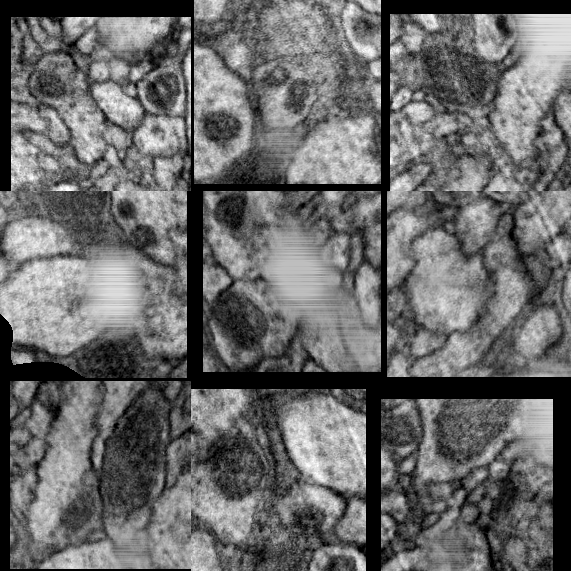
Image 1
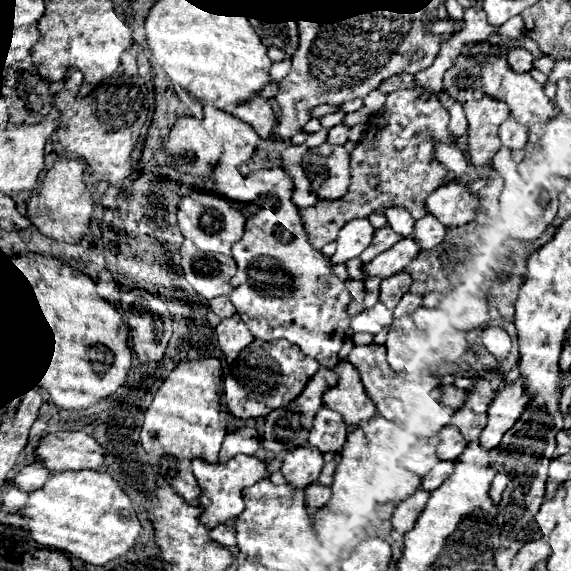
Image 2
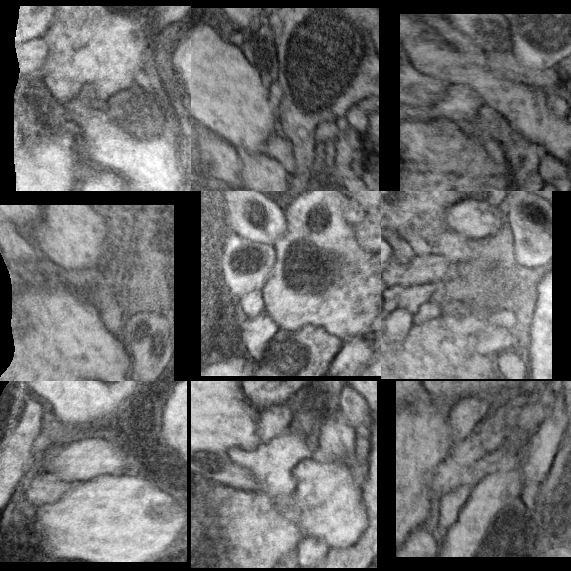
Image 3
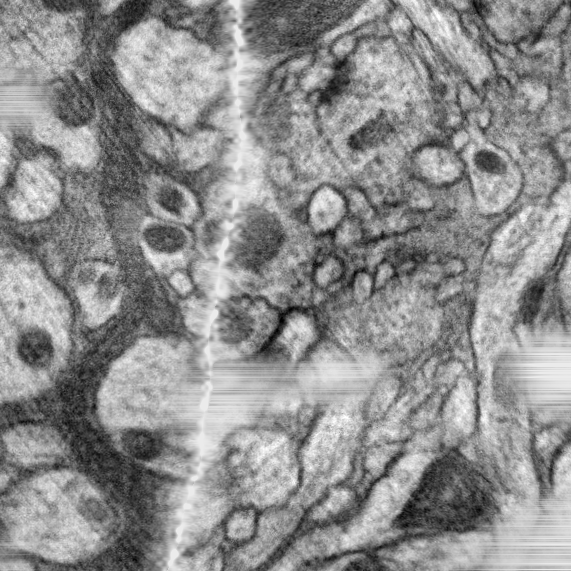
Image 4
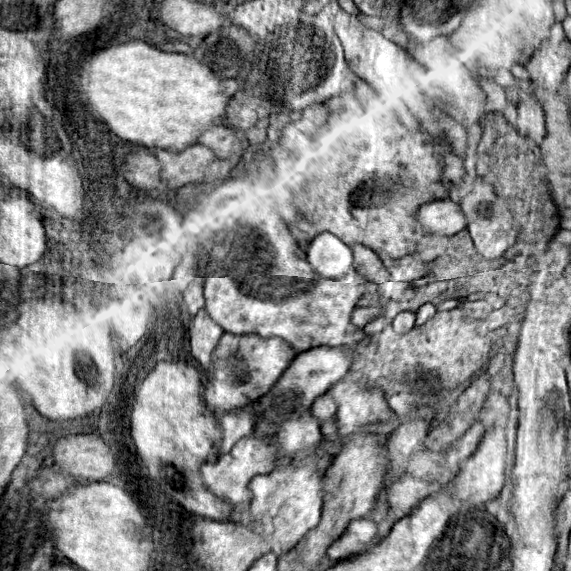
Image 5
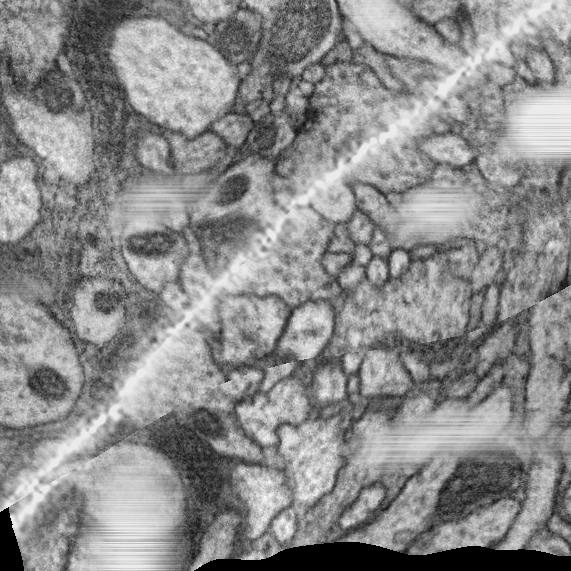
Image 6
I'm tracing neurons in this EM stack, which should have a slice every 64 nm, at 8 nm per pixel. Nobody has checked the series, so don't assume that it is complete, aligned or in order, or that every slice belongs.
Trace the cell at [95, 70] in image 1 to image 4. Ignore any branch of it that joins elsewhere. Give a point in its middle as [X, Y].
[470, 26]

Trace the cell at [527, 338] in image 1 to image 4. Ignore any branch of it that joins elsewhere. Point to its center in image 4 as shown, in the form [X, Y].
[340, 500]

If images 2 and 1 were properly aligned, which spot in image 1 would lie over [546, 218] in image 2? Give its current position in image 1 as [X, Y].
[509, 43]

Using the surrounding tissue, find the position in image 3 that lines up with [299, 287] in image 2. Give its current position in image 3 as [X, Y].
[330, 273]

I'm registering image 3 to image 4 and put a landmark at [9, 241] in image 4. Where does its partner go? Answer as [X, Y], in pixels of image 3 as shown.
[63, 291]

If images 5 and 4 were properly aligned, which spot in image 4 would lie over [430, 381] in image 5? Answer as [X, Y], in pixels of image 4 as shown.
[395, 352]

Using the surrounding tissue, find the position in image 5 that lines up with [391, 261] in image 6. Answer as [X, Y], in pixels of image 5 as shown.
[418, 313]

